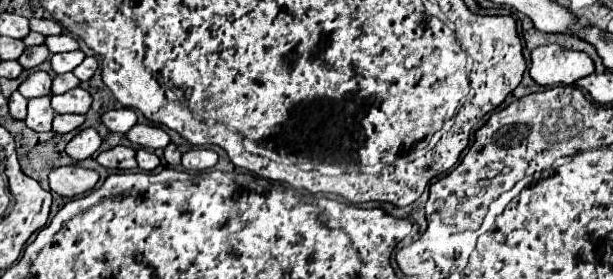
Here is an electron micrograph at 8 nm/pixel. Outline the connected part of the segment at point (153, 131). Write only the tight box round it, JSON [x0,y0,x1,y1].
[125,124,171,150]

